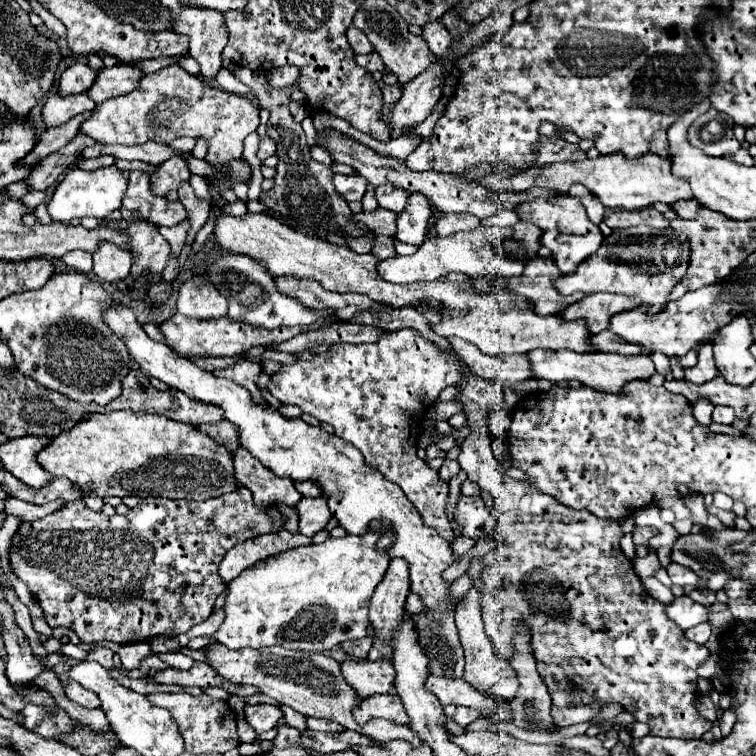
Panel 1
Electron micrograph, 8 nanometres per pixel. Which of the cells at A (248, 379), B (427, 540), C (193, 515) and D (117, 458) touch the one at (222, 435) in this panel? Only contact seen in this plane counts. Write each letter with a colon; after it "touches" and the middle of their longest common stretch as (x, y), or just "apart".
A: apart
B: touches (236, 428)
C: apart
D: touches (213, 439)

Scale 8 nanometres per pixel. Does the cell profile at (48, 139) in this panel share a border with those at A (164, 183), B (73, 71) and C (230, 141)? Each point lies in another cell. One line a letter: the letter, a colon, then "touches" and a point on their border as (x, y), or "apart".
A: apart
B: apart
C: touches (84, 120)

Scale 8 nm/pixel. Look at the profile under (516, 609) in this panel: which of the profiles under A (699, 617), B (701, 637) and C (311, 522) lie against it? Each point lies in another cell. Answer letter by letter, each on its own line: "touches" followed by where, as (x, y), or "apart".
A: touches (672, 620)
B: touches (692, 640)
C: apart

